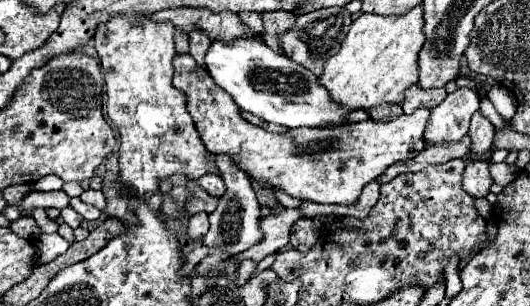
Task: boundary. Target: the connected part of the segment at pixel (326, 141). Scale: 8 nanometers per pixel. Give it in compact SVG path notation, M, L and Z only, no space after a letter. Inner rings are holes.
M190 54L174 56L172 84L186 94L186 108L210 154L228 154L248 178L260 182L264 188L284 190L298 200L314 204L356 204L362 188L384 174L388 166L424 150L422 134L428 124L428 108L420 108L410 116L402 114L390 122L366 120L340 128L300 128L274 134L246 122L230 94L220 90Z

